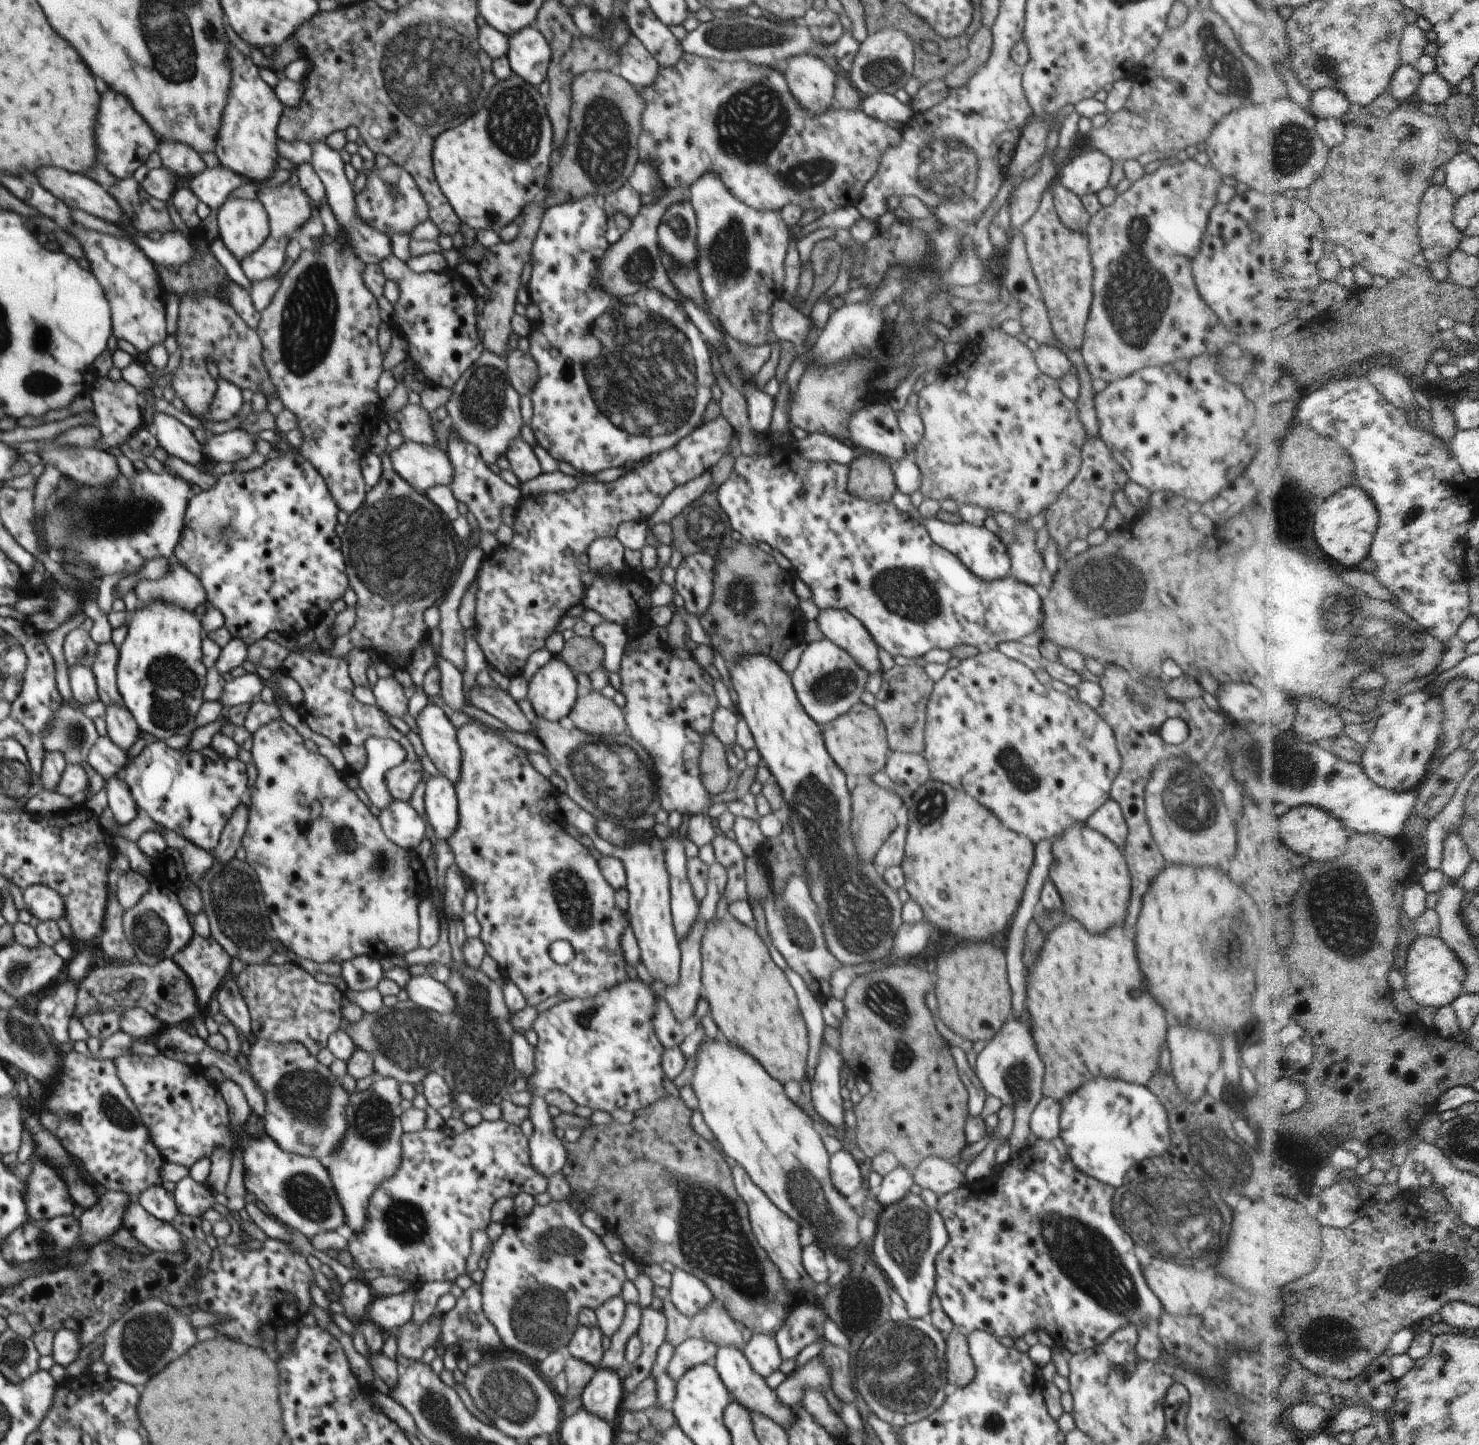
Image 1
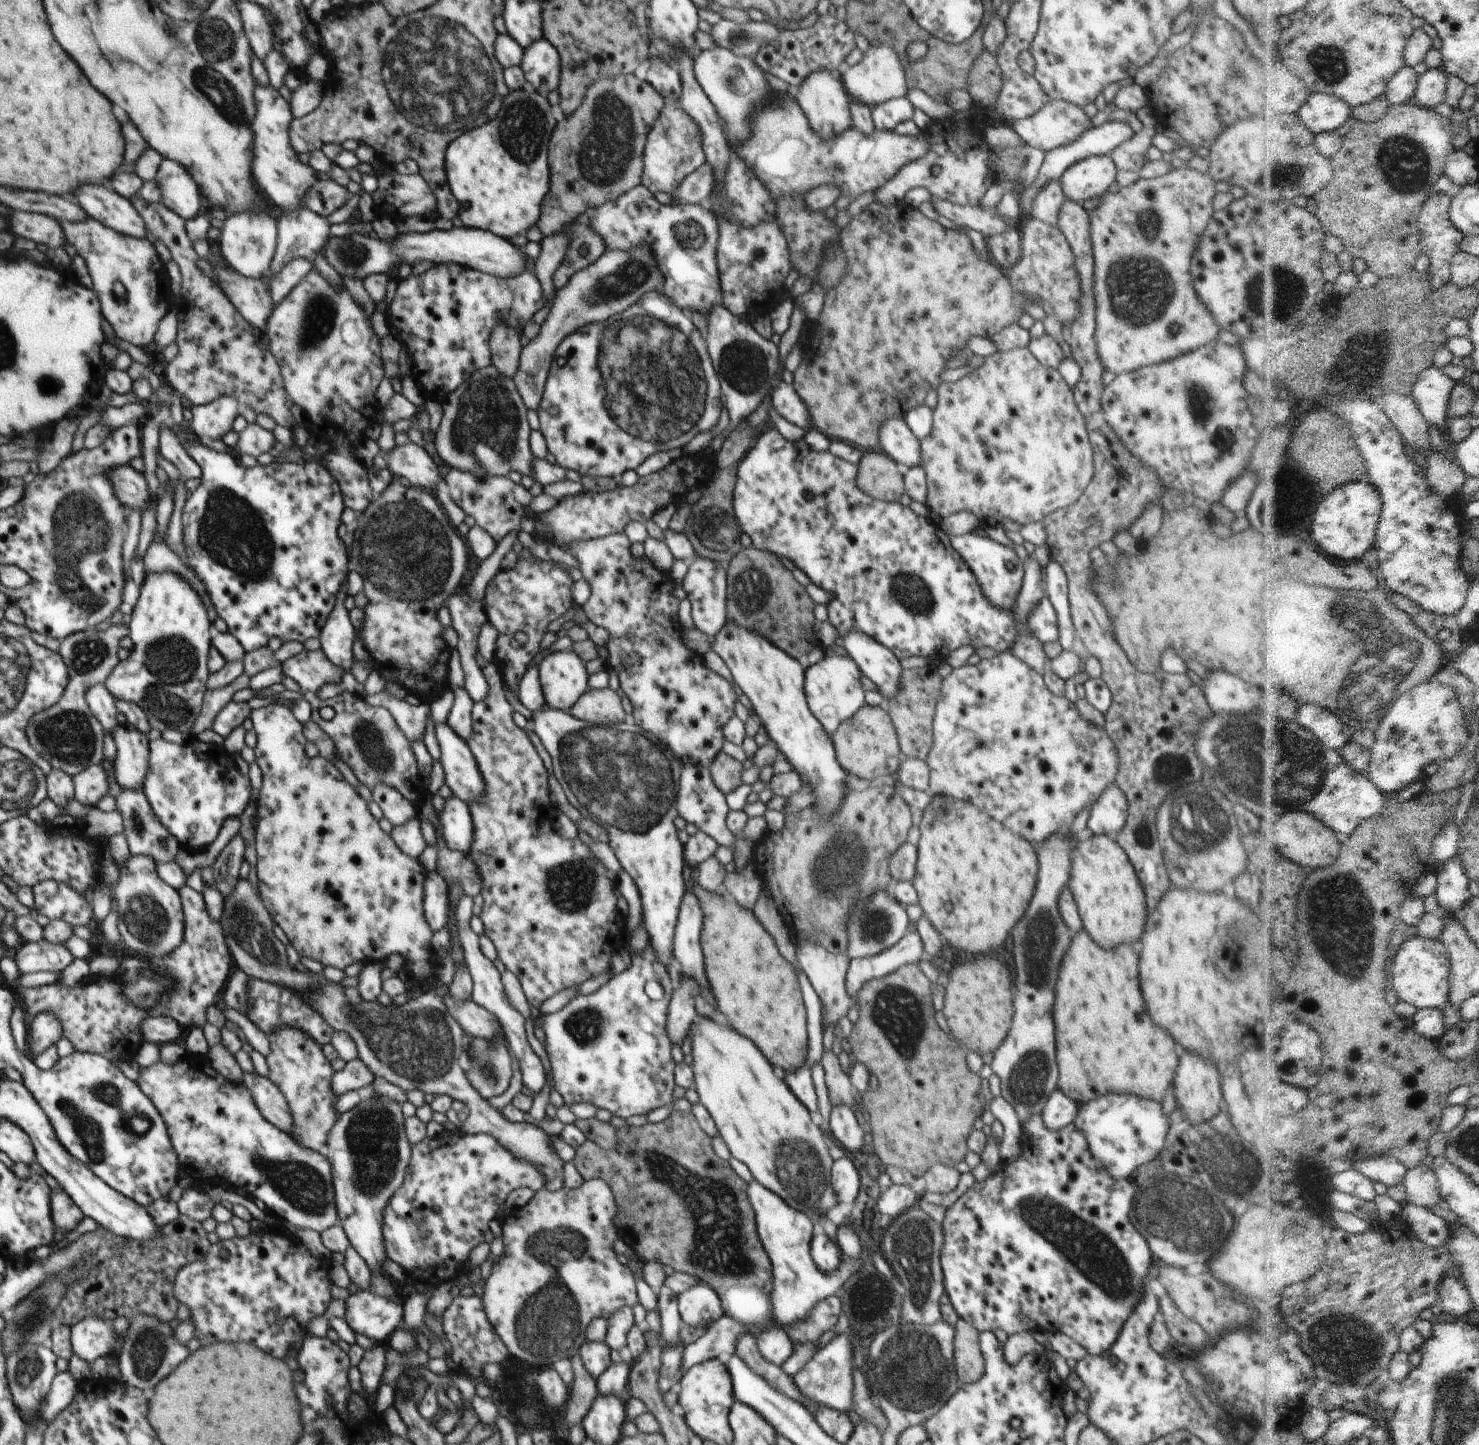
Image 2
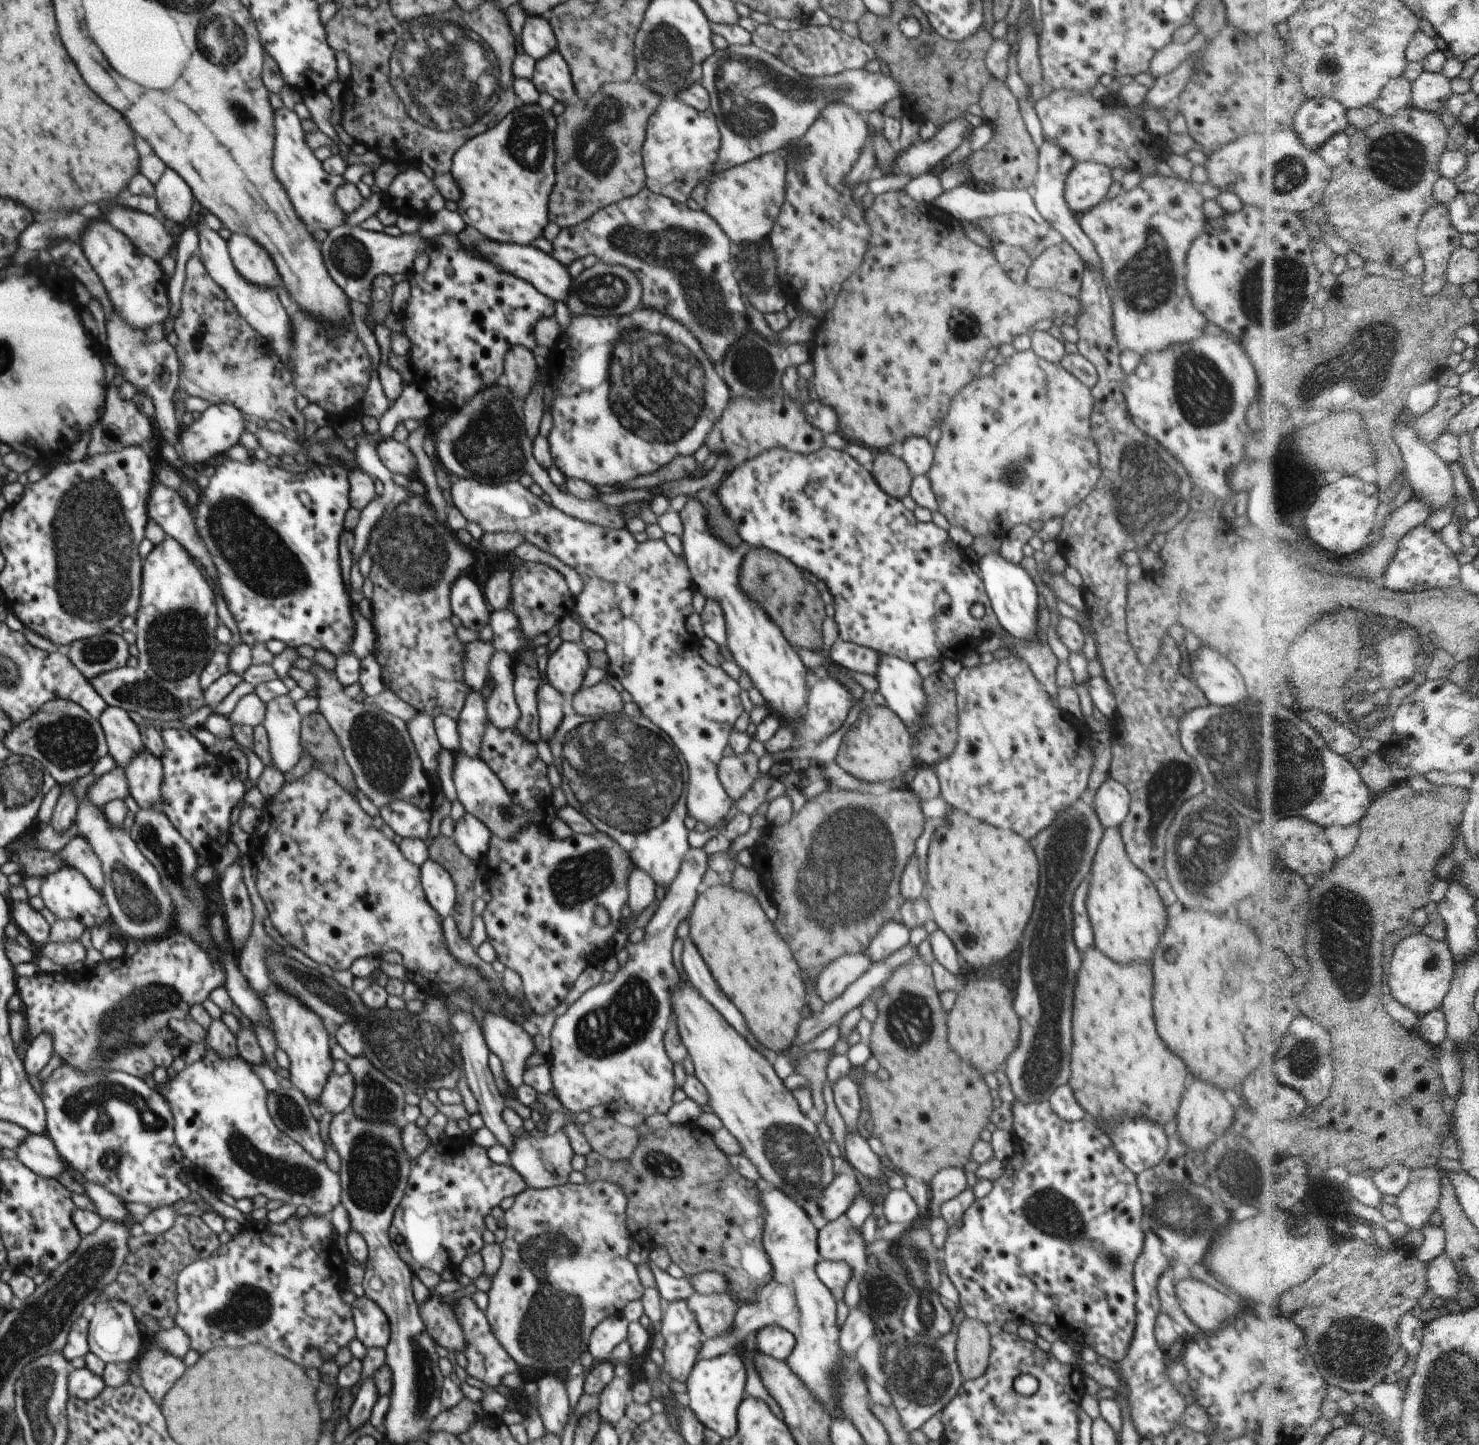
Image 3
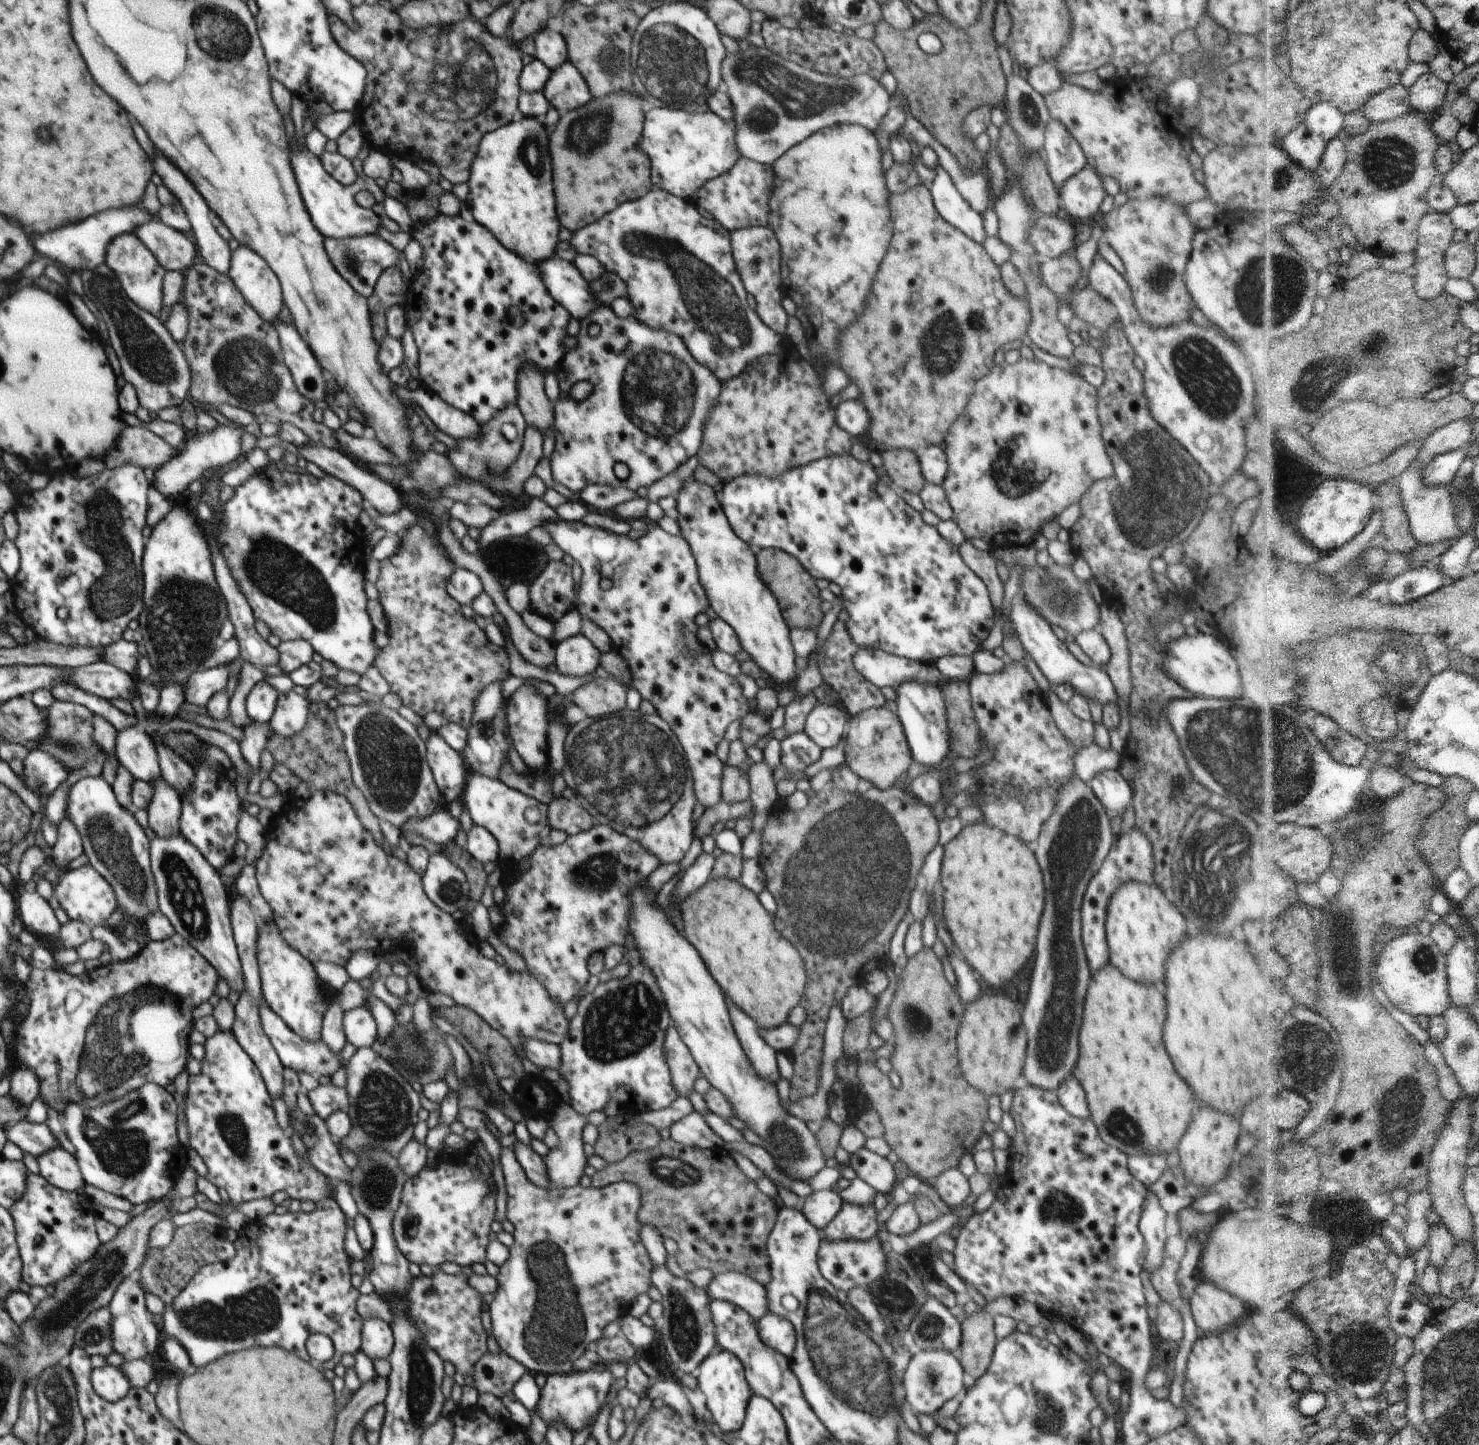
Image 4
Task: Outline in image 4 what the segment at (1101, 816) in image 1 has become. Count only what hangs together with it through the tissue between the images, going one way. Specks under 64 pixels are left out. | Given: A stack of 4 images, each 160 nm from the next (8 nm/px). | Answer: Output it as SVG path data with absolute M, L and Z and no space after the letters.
M1119 769L1098 772L1089 785L1105 806L1112 822L1118 815L1122 816L1126 807L1131 804L1133 790Z

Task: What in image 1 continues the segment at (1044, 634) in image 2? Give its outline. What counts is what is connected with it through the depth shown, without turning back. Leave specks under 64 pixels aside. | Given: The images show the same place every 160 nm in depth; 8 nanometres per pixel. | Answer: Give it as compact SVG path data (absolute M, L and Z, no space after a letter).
M772 449L767 455L756 453L746 456L740 452L735 456L735 465L726 479L726 482L718 489L718 502L723 506L724 512L729 516L731 528L740 532L743 541L751 546L757 542L766 542L780 554L784 554L794 567L796 577L803 580L812 593L811 599L819 609L834 608L841 611L848 611L855 616L872 635L876 644L884 648L888 654L904 656L904 658L918 658L925 655L929 650L952 650L962 644L976 646L980 653L998 648L999 644L1006 641L1021 641L1030 635L1040 636L1040 630L1045 619L1042 598L1036 590L1024 583L1018 582L1014 577L1008 576L995 581L985 581L976 576L964 563L948 550L939 547L929 535L926 527L923 527L919 520L912 518L909 514L902 512L891 501L875 503L852 496L847 491L849 482L849 465L843 465L836 461L811 461L798 459L798 462L790 456L783 456L777 449Z

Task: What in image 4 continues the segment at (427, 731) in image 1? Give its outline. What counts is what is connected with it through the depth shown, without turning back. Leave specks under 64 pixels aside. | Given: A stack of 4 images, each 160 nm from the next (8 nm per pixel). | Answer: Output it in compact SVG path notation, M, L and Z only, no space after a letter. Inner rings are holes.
M480 773L469 774L461 800L474 824L489 830L498 841L498 861L513 860L516 863L524 861L540 844L546 842L552 830L547 819L547 802L526 796L526 793L510 788L498 779L482 776ZM530 808L540 810L540 819L536 822L528 822L524 815Z

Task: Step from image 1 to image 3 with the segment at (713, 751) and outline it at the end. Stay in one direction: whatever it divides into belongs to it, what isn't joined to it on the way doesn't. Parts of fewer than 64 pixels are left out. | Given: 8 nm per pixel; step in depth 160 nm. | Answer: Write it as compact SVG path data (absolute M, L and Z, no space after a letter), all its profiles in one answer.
M752 750L721 758L717 775L726 794L734 801L744 796L759 777L758 760Z

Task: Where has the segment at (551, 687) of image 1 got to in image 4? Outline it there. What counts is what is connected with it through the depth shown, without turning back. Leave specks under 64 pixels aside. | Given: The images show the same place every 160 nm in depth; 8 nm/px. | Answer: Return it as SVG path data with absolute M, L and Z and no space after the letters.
M582 632L555 643L555 665L563 675L590 676L600 665L601 656Z

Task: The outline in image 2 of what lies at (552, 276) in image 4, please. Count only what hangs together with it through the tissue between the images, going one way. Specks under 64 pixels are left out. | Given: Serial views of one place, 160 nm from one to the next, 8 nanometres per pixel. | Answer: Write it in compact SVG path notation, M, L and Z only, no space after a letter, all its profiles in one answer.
M453 227L451 230L432 229L425 233L400 233L392 242L382 240L374 234L361 236L358 233L349 234L345 237L330 237L326 243L325 257L327 261L338 271L341 277L350 276L364 280L367 276L378 273L397 272L401 264L412 265L418 261L428 261L434 265L439 263L460 263L462 266L479 270L489 275L500 278L512 278L526 272L528 266L528 254L523 248L518 248L510 239L495 235L493 232L482 229L473 229L465 227Z

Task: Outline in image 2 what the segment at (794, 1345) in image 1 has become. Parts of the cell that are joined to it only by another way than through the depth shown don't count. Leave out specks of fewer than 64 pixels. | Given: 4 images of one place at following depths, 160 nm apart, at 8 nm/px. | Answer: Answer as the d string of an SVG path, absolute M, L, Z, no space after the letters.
M829 1296L814 1307L807 1319L784 1327L793 1345L816 1342L826 1330L830 1330L838 1322L838 1316L842 1312L840 1306L838 1296Z

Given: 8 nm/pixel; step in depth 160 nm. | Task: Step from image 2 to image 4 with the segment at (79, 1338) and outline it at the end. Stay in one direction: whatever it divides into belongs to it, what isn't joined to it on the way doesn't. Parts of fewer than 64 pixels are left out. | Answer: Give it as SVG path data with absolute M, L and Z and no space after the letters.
M128 1275L116 1289L108 1308L112 1313L113 1352L124 1356L126 1361L143 1359L147 1354L159 1352L158 1338L160 1328L154 1323L154 1315L148 1311L145 1303L146 1291L135 1275Z

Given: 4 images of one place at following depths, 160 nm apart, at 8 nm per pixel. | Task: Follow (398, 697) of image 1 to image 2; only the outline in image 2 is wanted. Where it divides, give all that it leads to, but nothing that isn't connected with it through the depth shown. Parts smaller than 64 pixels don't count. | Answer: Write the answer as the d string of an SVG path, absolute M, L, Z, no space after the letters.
M385 691L375 695L366 695L364 699L368 704L389 710L396 724L409 741L423 741L426 732L426 722L431 716L430 708L425 705L422 707L410 705L404 700L390 696Z

